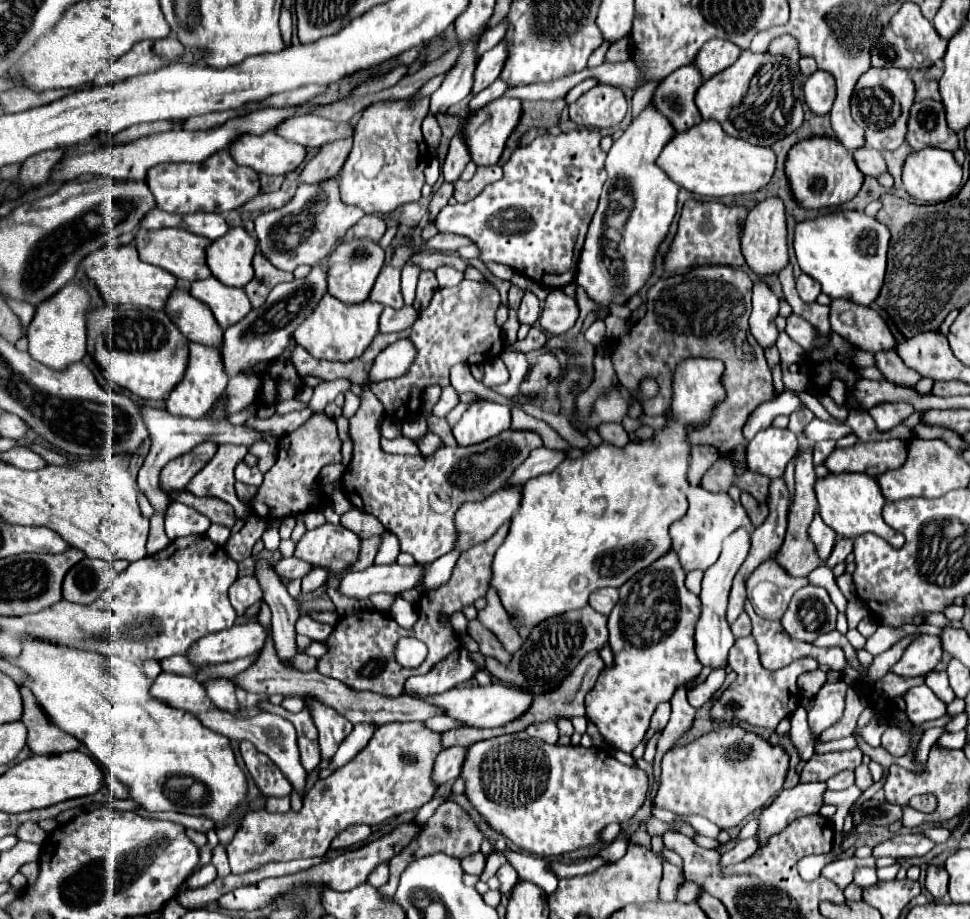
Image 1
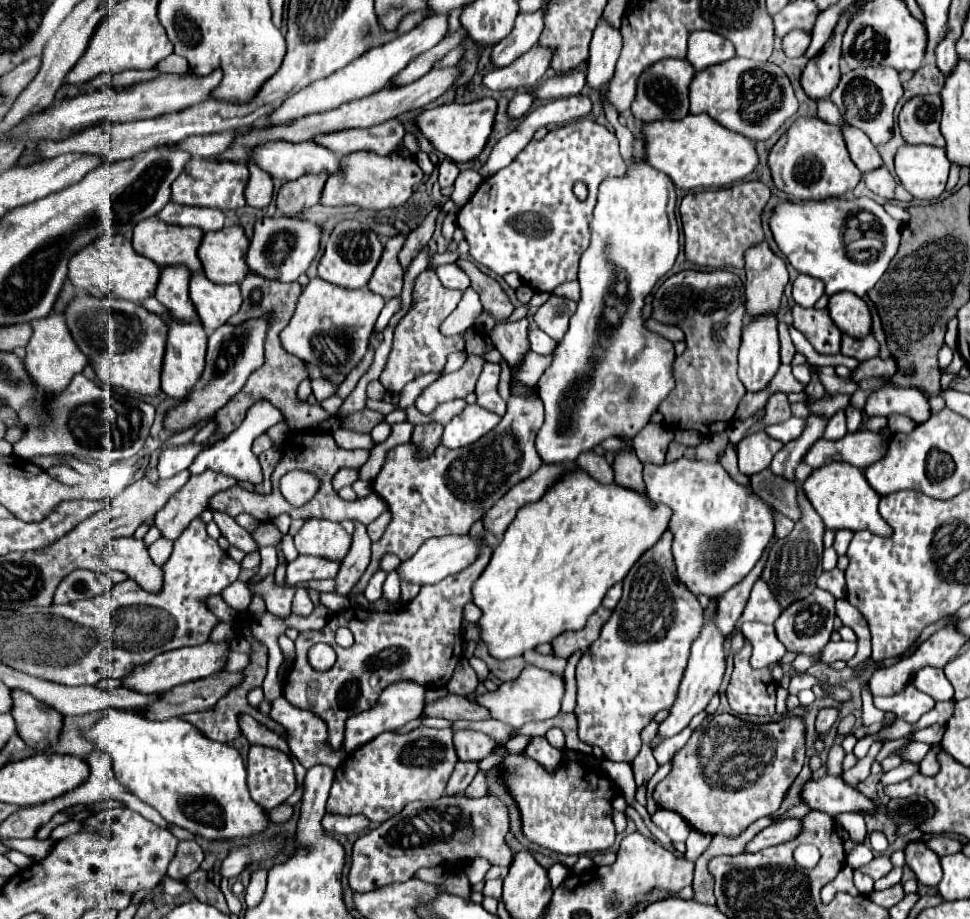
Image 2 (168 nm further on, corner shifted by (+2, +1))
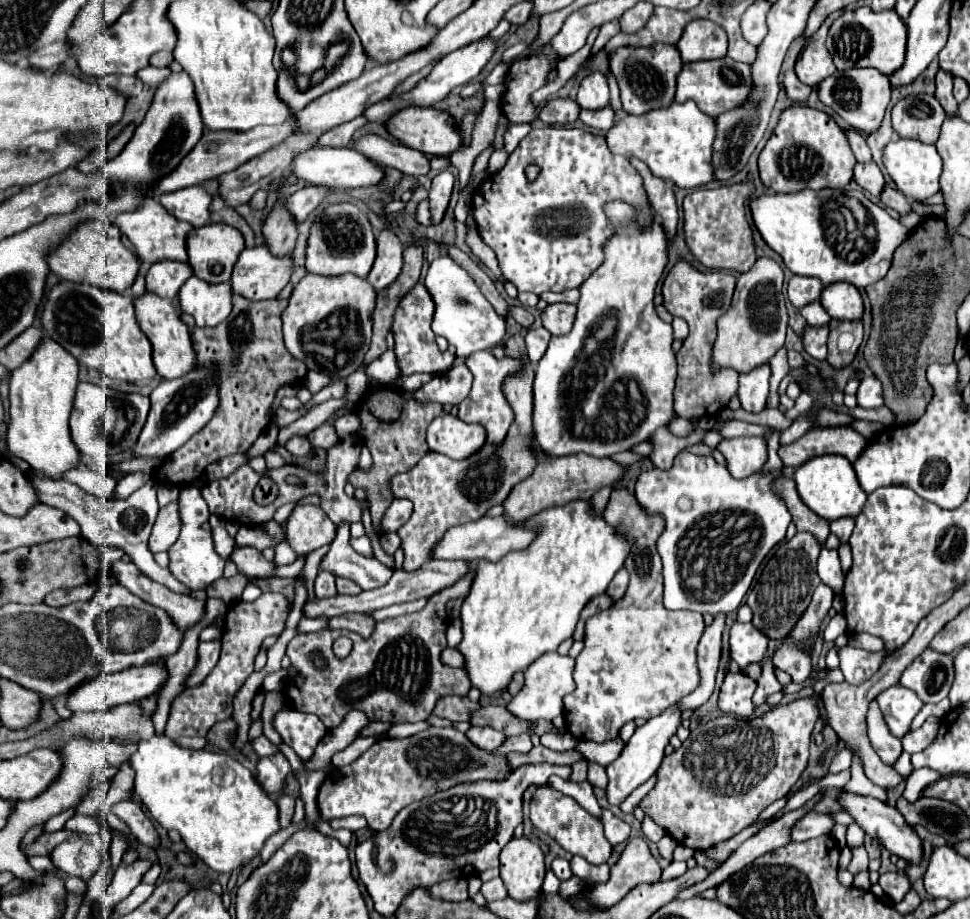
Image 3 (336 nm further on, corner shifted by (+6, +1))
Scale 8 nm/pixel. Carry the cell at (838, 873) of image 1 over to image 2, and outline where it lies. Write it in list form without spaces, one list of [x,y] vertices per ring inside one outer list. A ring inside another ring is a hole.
[[[881,854],[881,856],[877,856],[877,858],[873,858],[871,860],[871,864],[867,864],[867,866],[863,866],[861,868],[861,872],[865,872],[865,874],[869,874],[873,880],[879,880],[879,878],[883,878],[883,876],[887,876],[889,872],[891,872],[891,868],[893,868],[893,864],[891,864],[891,860],[889,860],[889,856],[885,856],[885,854]]]

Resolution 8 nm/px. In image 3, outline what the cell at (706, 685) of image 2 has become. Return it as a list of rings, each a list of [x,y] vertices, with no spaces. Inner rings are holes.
[[[675,702],[675,704],[669,706],[669,708],[665,708],[659,716],[647,720],[645,726],[637,728],[635,734],[631,736],[631,742],[625,744],[623,752],[619,754],[619,758],[605,766],[607,776],[609,776],[609,788],[607,788],[609,804],[619,806],[639,784],[643,784],[653,772],[659,770],[661,760],[663,760],[663,750],[665,750],[665,746],[669,744],[669,738],[675,736],[677,728],[681,726],[681,716],[683,716],[683,712],[681,712],[679,702]]]

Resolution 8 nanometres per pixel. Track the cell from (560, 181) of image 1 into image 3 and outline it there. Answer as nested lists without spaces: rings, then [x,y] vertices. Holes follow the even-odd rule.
[[[533,128],[509,154],[505,168],[487,176],[477,188],[483,188],[483,192],[475,192],[471,198],[471,216],[477,224],[477,232],[495,252],[501,274],[521,292],[563,292],[581,286],[589,278],[589,274],[601,264],[601,242],[609,238],[609,224],[601,212],[601,204],[609,198],[635,202],[641,210],[639,220],[651,220],[649,204],[645,200],[647,194],[637,170],[625,156],[611,154],[603,134],[593,134],[583,128]],[[531,164],[539,168],[535,180],[529,180],[525,174]]]

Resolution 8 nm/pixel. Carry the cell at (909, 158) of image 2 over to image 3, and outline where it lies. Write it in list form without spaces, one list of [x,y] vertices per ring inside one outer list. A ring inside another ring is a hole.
[[[903,138],[897,142],[889,142],[883,152],[883,164],[889,176],[893,178],[893,182],[897,184],[897,188],[911,200],[927,200],[939,190],[939,176],[941,176],[943,160],[937,148],[931,144],[923,144],[917,140],[903,140]]]

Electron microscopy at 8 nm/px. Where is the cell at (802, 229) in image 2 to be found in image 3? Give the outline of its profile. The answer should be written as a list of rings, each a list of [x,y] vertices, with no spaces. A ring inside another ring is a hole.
[[[801,190],[797,194],[765,194],[757,200],[751,202],[751,214],[755,220],[757,230],[761,232],[763,240],[783,258],[785,266],[799,276],[815,276],[823,282],[823,286],[829,286],[833,282],[847,282],[853,284],[855,288],[865,288],[869,284],[875,284],[879,278],[883,278],[891,266],[891,258],[895,248],[907,238],[909,230],[905,226],[901,226],[899,220],[895,220],[893,216],[889,216],[889,212],[877,204],[873,204],[871,200],[863,198],[863,208],[873,208],[871,216],[873,216],[873,226],[877,226],[877,238],[871,238],[871,248],[857,252],[855,250],[855,242],[859,240],[857,236],[863,236],[859,232],[849,232],[847,230],[847,222],[843,216],[843,204],[839,202],[839,198],[843,196],[841,190]]]

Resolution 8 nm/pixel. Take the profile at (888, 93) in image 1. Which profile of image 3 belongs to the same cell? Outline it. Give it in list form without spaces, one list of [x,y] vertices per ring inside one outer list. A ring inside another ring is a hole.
[[[851,68],[845,72],[835,72],[833,76],[825,78],[819,90],[819,100],[829,106],[835,114],[839,114],[847,124],[851,124],[855,130],[861,130],[865,134],[873,134],[885,116],[885,108],[891,100],[891,82],[889,76],[881,74],[879,70],[873,68]]]

